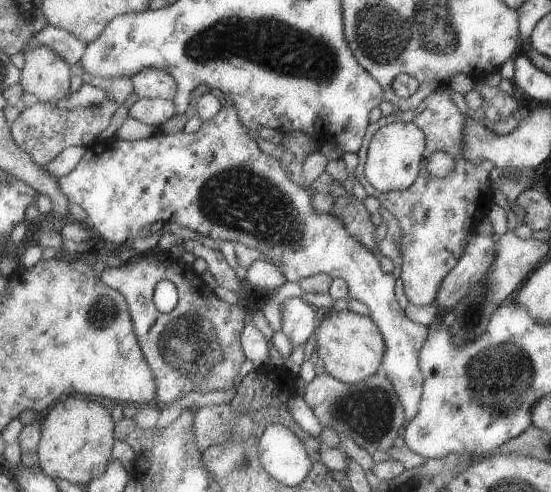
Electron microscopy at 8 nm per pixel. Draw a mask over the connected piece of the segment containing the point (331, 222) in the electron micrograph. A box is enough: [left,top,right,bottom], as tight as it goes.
[57,99,428,422]

